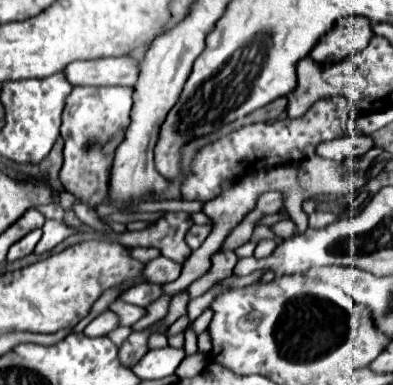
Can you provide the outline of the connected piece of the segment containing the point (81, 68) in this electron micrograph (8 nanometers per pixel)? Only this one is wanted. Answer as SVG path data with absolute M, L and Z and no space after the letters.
M132 56L72 62L66 66L66 78L74 86L134 86L138 74L138 60Z

